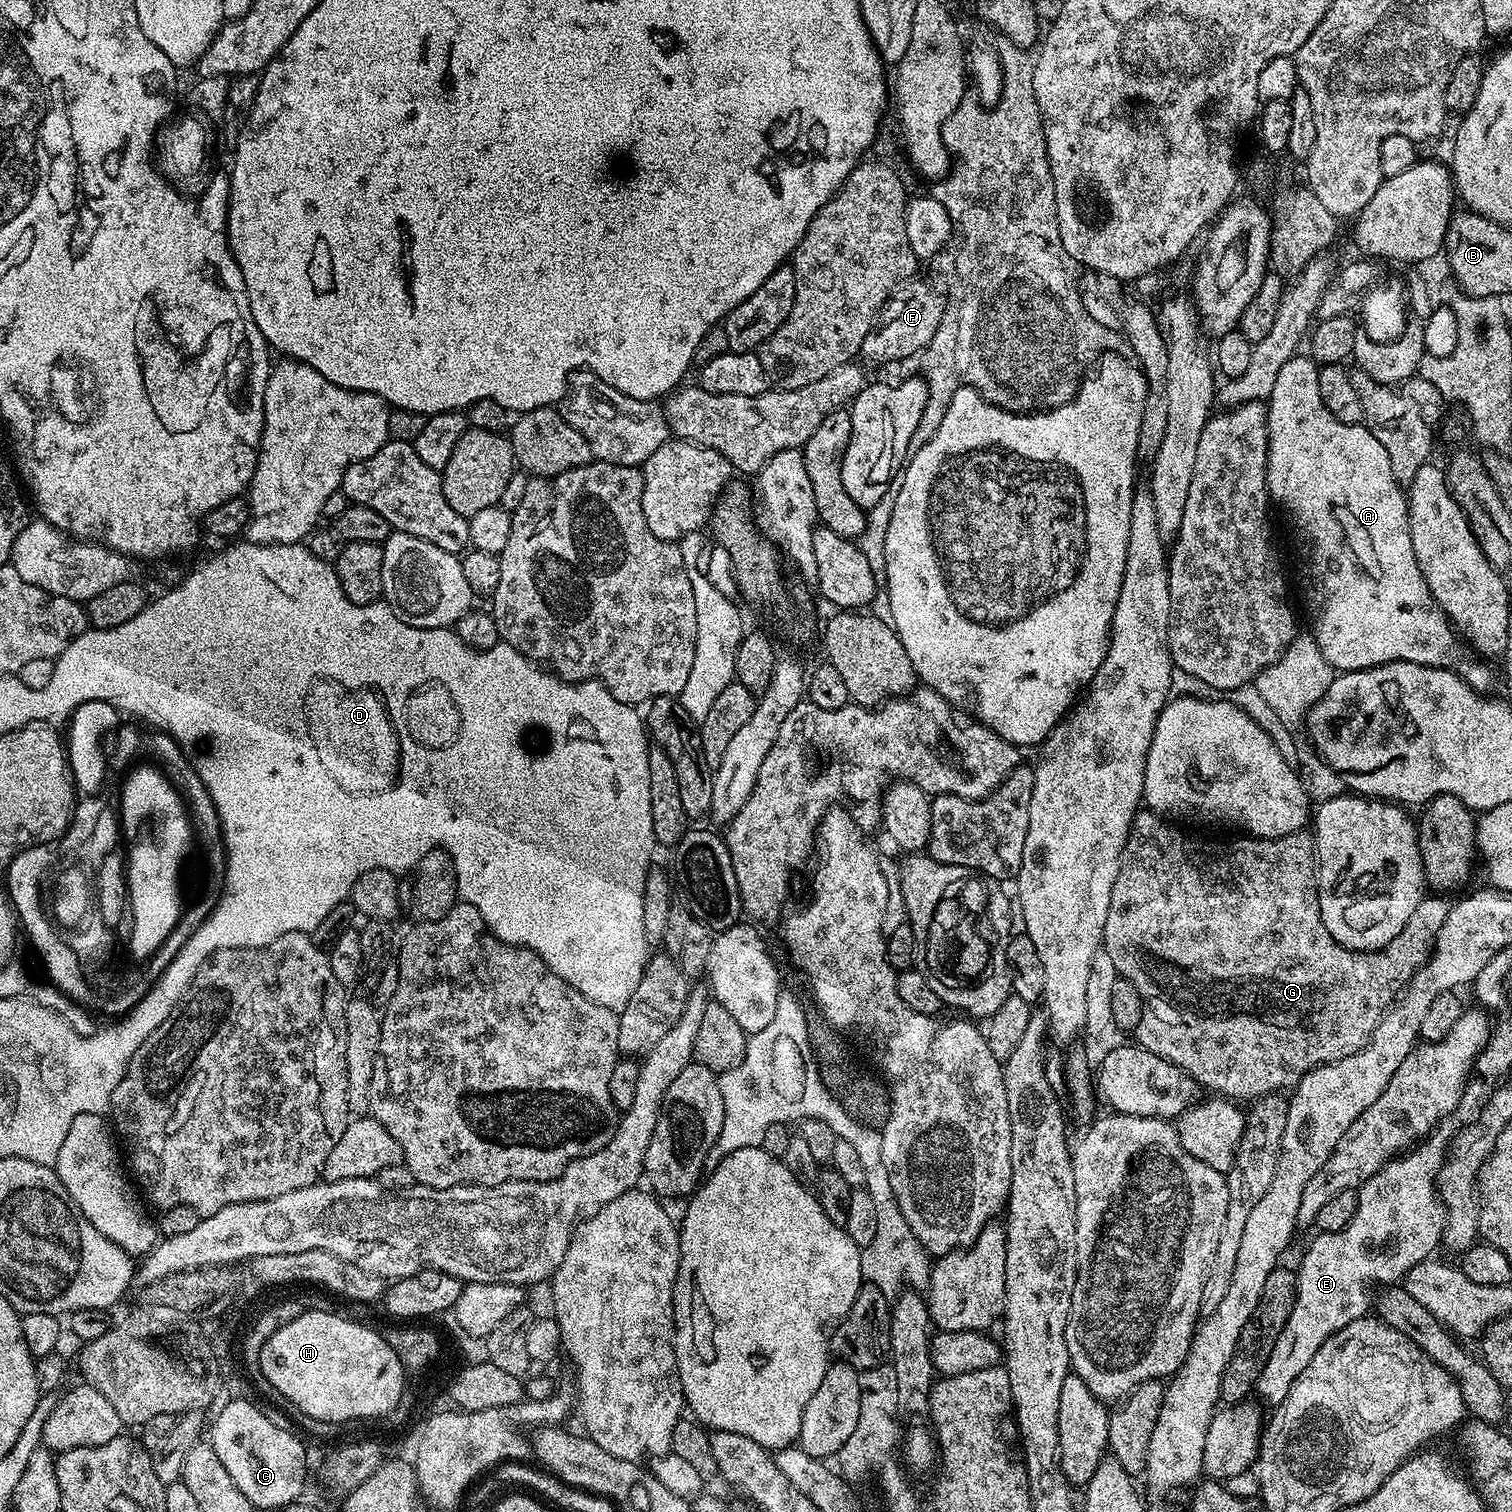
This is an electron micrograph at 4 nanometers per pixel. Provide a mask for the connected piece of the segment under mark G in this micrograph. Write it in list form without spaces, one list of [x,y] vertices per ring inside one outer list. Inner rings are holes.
[[[1141,810],[1136,813],[1132,820],[1132,828],[1128,831],[1128,837],[1124,843],[1124,849],[1120,855],[1120,865],[1118,866],[1118,874],[1114,878],[1114,890],[1110,890],[1110,910],[1106,910],[1106,926],[1104,927],[1104,939],[1102,941],[1102,950],[1106,954],[1110,954],[1111,960],[1114,961],[1114,970],[1117,977],[1121,980],[1129,980],[1133,986],[1140,991],[1141,996],[1151,998],[1156,992],[1156,983],[1160,980],[1159,964],[1164,967],[1164,980],[1172,987],[1172,992],[1176,996],[1184,995],[1184,1005],[1181,1008],[1176,1008],[1176,1004],[1172,1000],[1160,1000],[1156,1005],[1151,1005],[1151,1014],[1145,1015],[1144,1022],[1136,1027],[1134,1033],[1135,1043],[1141,1048],[1145,1048],[1147,1052],[1158,1054],[1158,1058],[1162,1058],[1166,1062],[1170,1062],[1174,1066],[1178,1066],[1185,1076],[1191,1078],[1197,1085],[1200,1084],[1204,1088],[1209,1088],[1209,1093],[1219,1094],[1224,1098],[1231,1098],[1233,1101],[1251,1102],[1258,1096],[1266,1096],[1269,1094],[1280,1094],[1287,1090],[1295,1089],[1296,1083],[1304,1077],[1306,1073],[1312,1068],[1317,1068],[1319,1064],[1331,1064],[1333,1060],[1340,1060],[1343,1056],[1352,1056],[1356,1052],[1361,1052],[1369,1040],[1372,1039],[1372,1031],[1383,1020],[1385,1012],[1397,1003],[1398,997],[1407,988],[1408,983],[1411,982],[1412,976],[1416,973],[1423,964],[1431,956],[1433,948],[1436,946],[1436,935],[1438,930],[1442,930],[1442,926],[1448,917],[1448,910],[1450,907],[1449,901],[1444,901],[1445,897],[1440,894],[1428,894],[1421,900],[1420,905],[1414,910],[1414,914],[1410,914],[1410,922],[1406,922],[1406,926],[1402,926],[1402,930],[1384,949],[1379,952],[1354,952],[1351,948],[1344,948],[1338,941],[1336,941],[1330,934],[1330,930],[1326,930],[1326,922],[1322,922],[1322,910],[1320,909],[1320,890],[1318,887],[1318,865],[1316,863],[1316,849],[1314,847],[1314,836],[1311,831],[1301,830],[1299,832],[1291,832],[1285,836],[1279,836],[1273,840],[1265,840],[1263,838],[1243,838],[1244,840],[1232,840],[1229,844],[1224,844],[1221,848],[1203,848],[1200,844],[1195,844],[1190,837],[1184,832],[1179,832],[1163,815],[1157,814],[1151,810]]]

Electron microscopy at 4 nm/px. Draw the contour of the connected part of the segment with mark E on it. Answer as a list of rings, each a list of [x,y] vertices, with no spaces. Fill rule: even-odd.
[[[1448,1122],[1441,1123],[1431,1134],[1423,1137],[1415,1146],[1409,1147],[1403,1154],[1391,1159],[1383,1164],[1374,1175],[1360,1185],[1358,1189],[1358,1210],[1354,1218],[1340,1232],[1320,1232],[1312,1240],[1312,1245],[1308,1248],[1308,1253],[1301,1258],[1301,1268],[1296,1272],[1296,1301],[1294,1310],[1272,1347],[1270,1358],[1258,1378],[1255,1391],[1260,1392],[1264,1400],[1279,1402],[1286,1398],[1290,1386],[1306,1370],[1306,1366],[1311,1364],[1314,1354],[1322,1346],[1326,1339],[1335,1337],[1336,1331],[1342,1330],[1350,1322],[1365,1319],[1369,1315],[1370,1305],[1374,1300],[1374,1291],[1368,1285],[1368,1280],[1372,1284],[1384,1286],[1391,1285],[1396,1276],[1404,1278],[1412,1267],[1429,1259],[1436,1246],[1440,1246],[1444,1235],[1444,1222],[1446,1213],[1438,1195],[1438,1181],[1440,1178],[1440,1168],[1445,1162],[1448,1148],[1448,1139],[1452,1136],[1452,1128]],[[1392,1240],[1396,1247],[1396,1264],[1388,1256],[1383,1256],[1380,1252],[1372,1249],[1372,1244],[1376,1248],[1384,1248]]]

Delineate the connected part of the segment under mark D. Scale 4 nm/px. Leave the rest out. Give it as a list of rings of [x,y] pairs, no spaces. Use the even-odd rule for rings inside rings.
[[[312,672],[312,680],[308,680],[308,684],[304,684],[304,688],[300,688],[300,716],[304,716],[304,732],[308,732],[308,744],[312,744],[312,752],[316,752],[316,768],[324,768],[324,776],[328,776],[328,780],[332,780],[332,788],[340,788],[340,792],[344,792],[344,796],[348,796],[348,800],[380,800],[380,796],[388,796],[388,792],[396,792],[396,788],[399,788],[402,783],[397,727],[389,718],[385,700],[386,693],[384,693],[384,688],[380,688],[380,684],[344,684],[344,680],[340,680],[340,676],[332,676],[332,672]],[[392,770],[394,770],[394,777],[390,782],[388,776]]]

